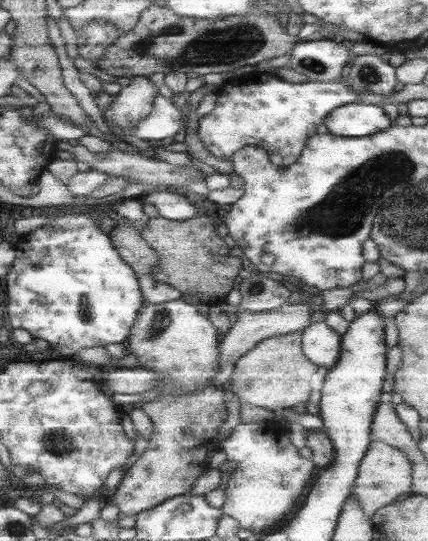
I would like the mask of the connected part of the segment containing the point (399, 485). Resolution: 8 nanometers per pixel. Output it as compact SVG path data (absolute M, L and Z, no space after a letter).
M370 439L366 451L359 461L352 487L355 500L363 515L370 519L375 511L392 504L397 496L408 493L411 486L411 463L395 447Z

